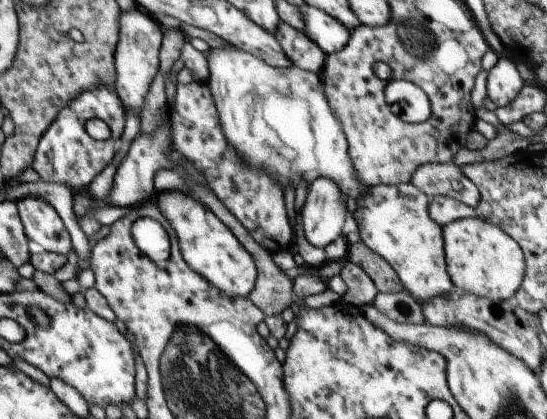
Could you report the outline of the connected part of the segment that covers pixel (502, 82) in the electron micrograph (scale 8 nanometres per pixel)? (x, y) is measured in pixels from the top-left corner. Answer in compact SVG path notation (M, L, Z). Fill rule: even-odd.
M499 56L498 63L488 71L488 99L497 106L508 107L525 85L514 61Z

